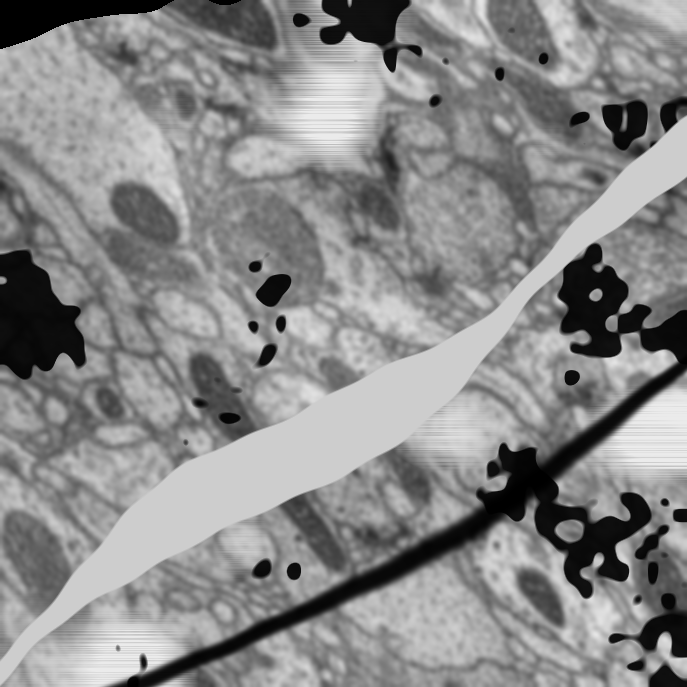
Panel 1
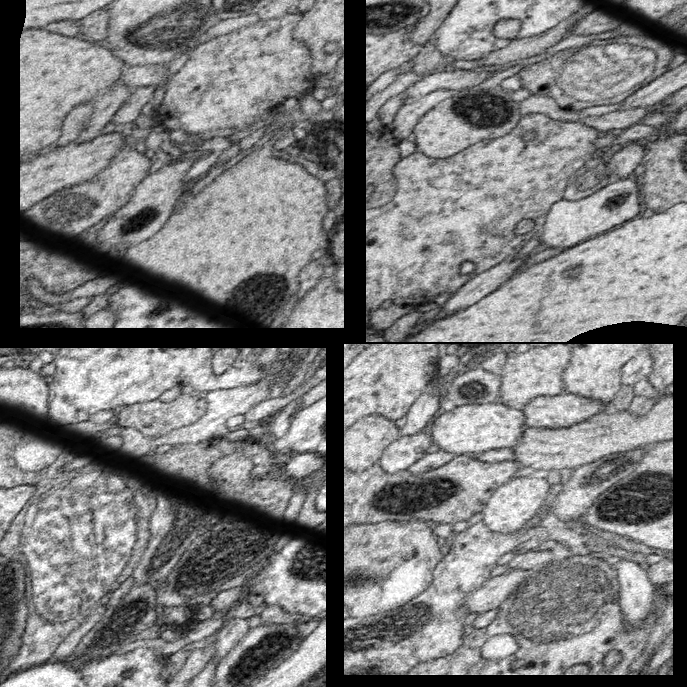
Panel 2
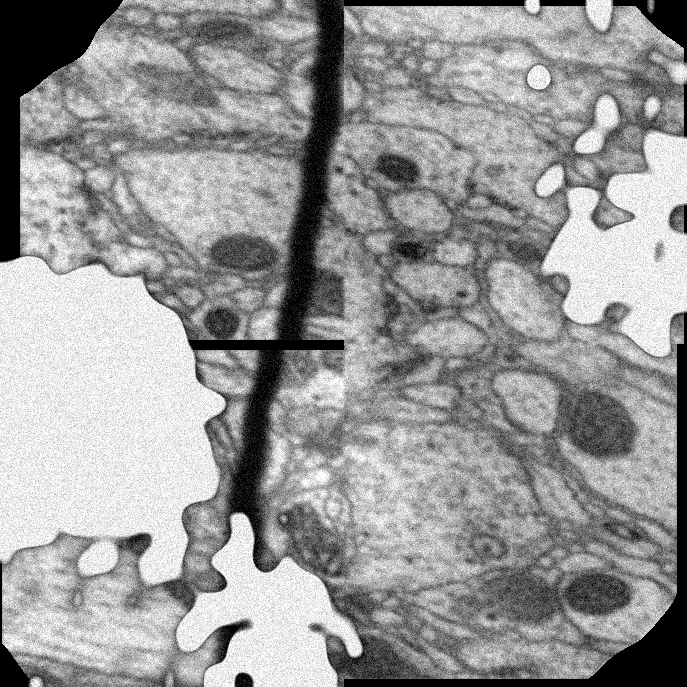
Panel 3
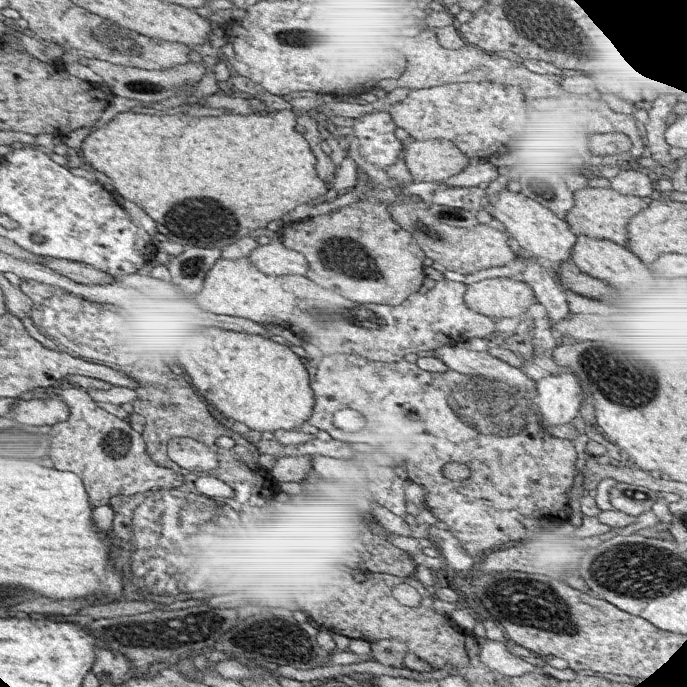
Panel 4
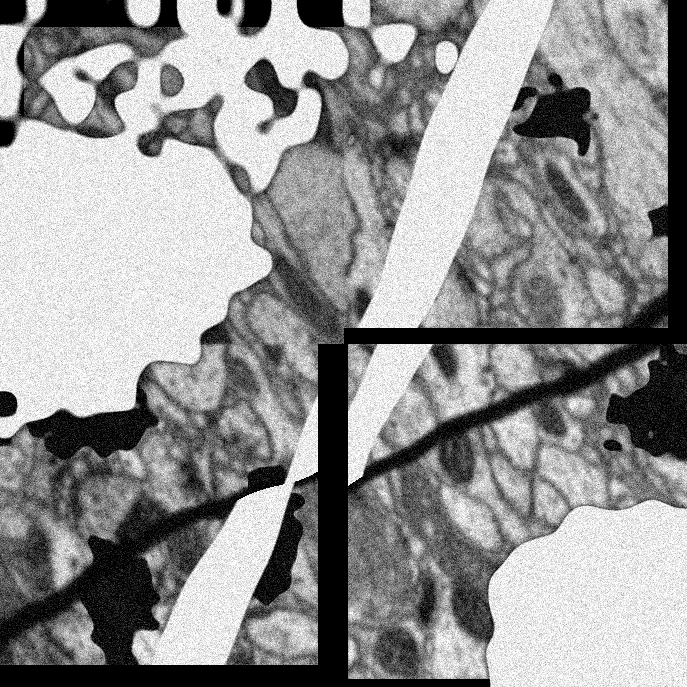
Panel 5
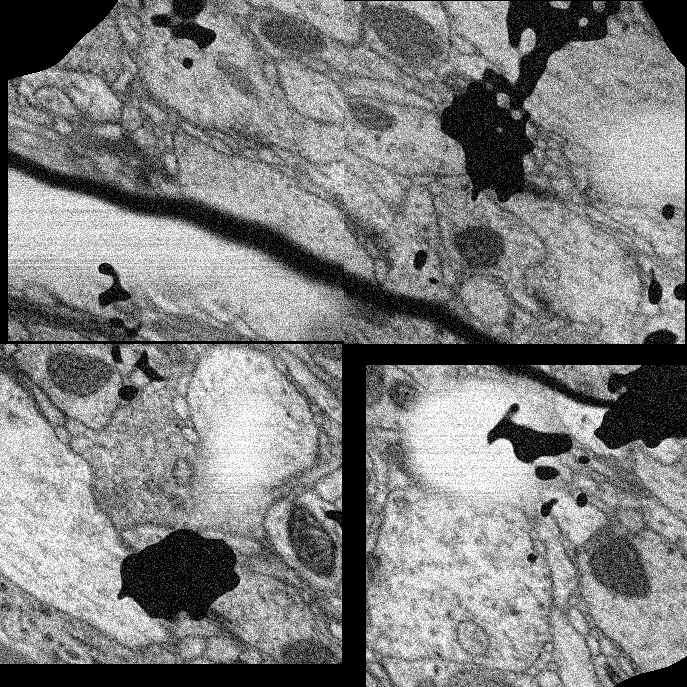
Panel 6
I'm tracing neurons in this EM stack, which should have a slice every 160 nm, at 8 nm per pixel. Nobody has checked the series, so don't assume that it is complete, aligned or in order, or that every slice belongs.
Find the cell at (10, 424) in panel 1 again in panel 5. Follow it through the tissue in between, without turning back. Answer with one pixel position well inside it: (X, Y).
(675, 474)

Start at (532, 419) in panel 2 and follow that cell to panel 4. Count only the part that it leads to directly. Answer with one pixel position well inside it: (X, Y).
(616, 265)

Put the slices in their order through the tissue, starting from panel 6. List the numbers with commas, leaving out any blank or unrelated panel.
6, 3, 4, 2, 1, 5

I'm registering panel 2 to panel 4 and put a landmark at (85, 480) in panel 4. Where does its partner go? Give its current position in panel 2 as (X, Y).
(683, 204)

